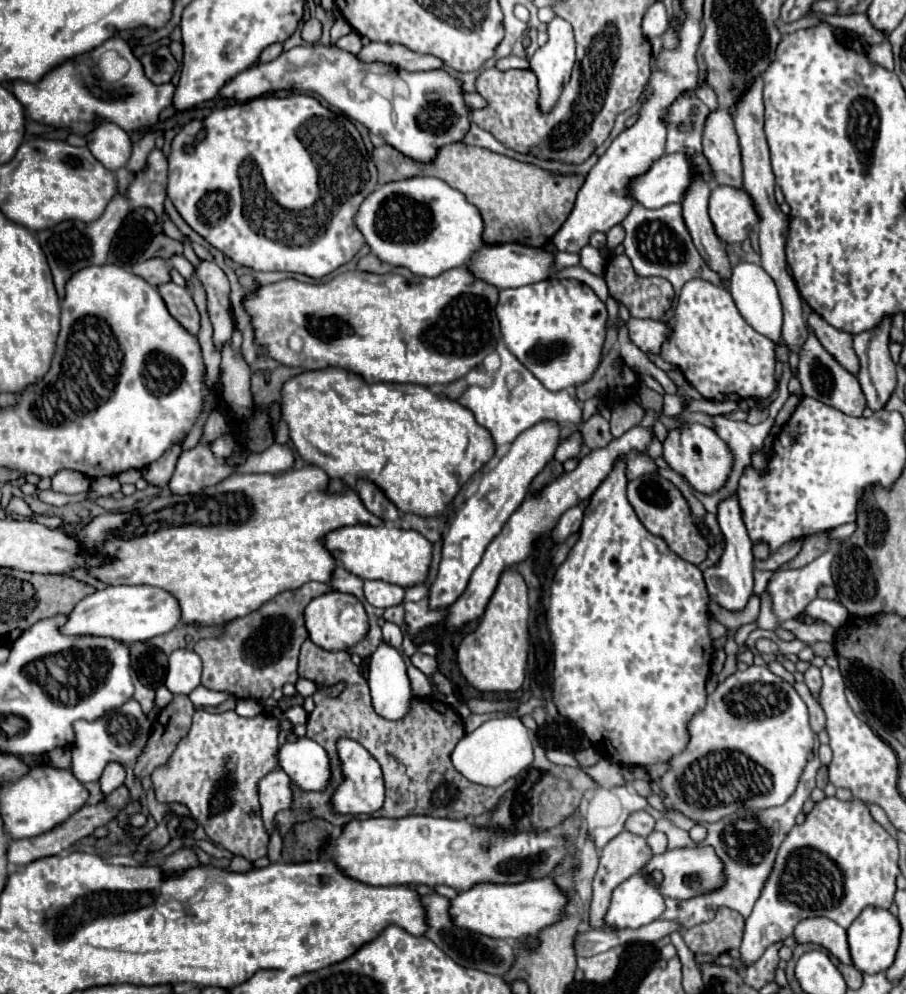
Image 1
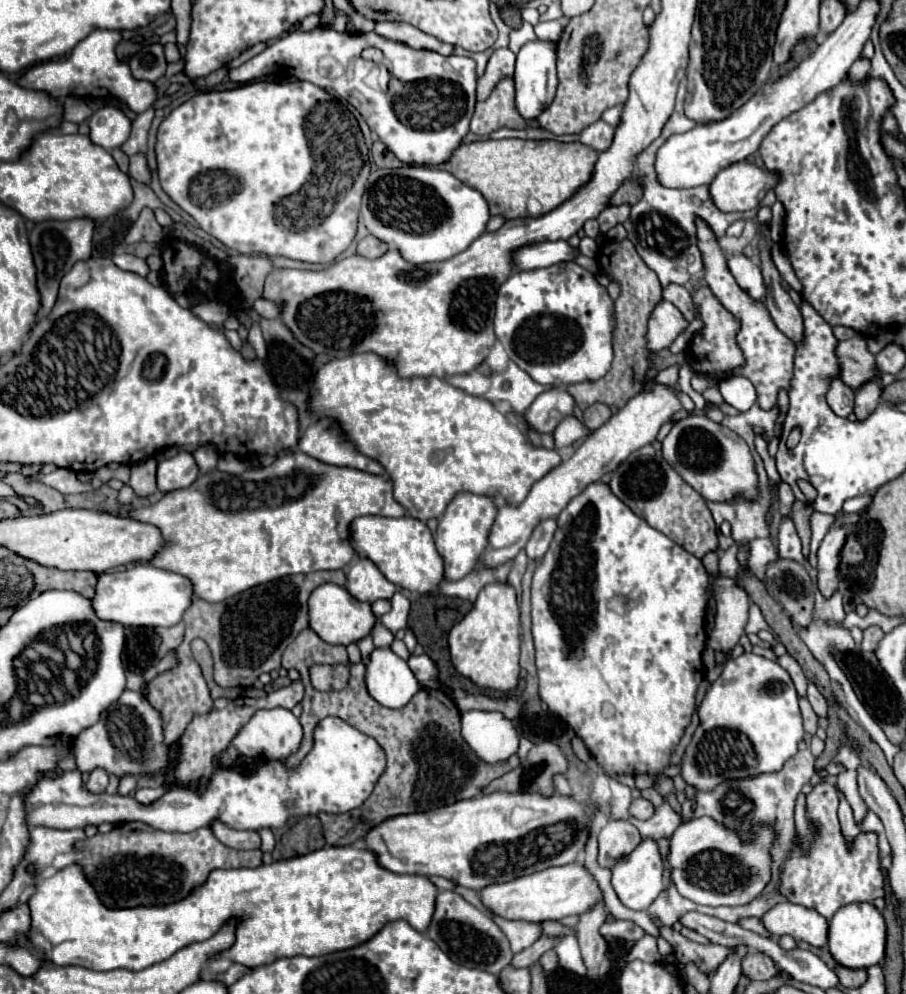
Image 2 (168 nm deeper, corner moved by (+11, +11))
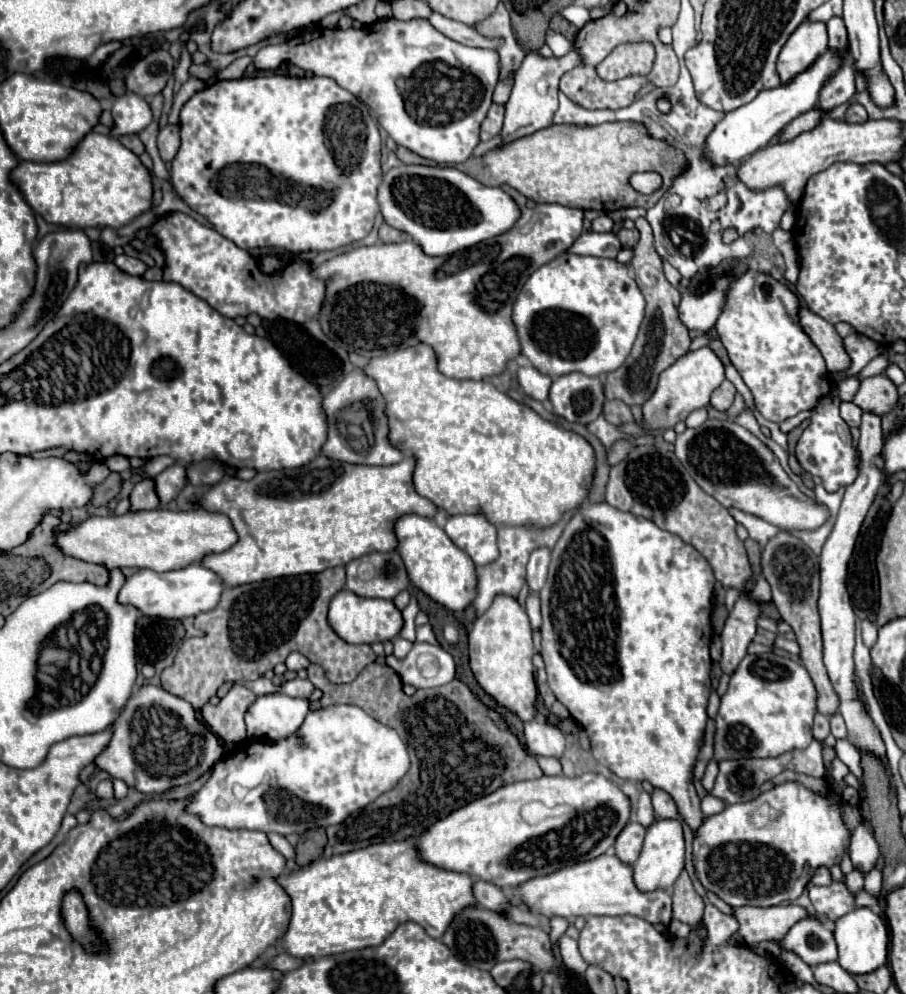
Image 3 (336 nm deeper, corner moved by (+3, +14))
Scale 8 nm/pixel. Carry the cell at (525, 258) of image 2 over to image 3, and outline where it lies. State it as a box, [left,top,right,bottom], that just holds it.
[566,232,622,258]

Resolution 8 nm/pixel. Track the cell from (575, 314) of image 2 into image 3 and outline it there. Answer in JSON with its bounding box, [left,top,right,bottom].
[512,254,646,378]

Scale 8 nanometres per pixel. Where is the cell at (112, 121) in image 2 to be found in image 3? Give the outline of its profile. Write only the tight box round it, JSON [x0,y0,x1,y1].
[110,92,152,138]

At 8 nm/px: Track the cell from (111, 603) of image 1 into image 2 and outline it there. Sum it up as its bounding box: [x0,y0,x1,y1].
[92,563,194,627]

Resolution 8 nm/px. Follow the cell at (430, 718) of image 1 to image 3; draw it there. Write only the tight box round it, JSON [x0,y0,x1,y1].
[308,662,542,856]

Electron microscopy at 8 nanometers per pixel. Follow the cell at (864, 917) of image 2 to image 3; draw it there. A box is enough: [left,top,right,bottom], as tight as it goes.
[834,908,888,974]

